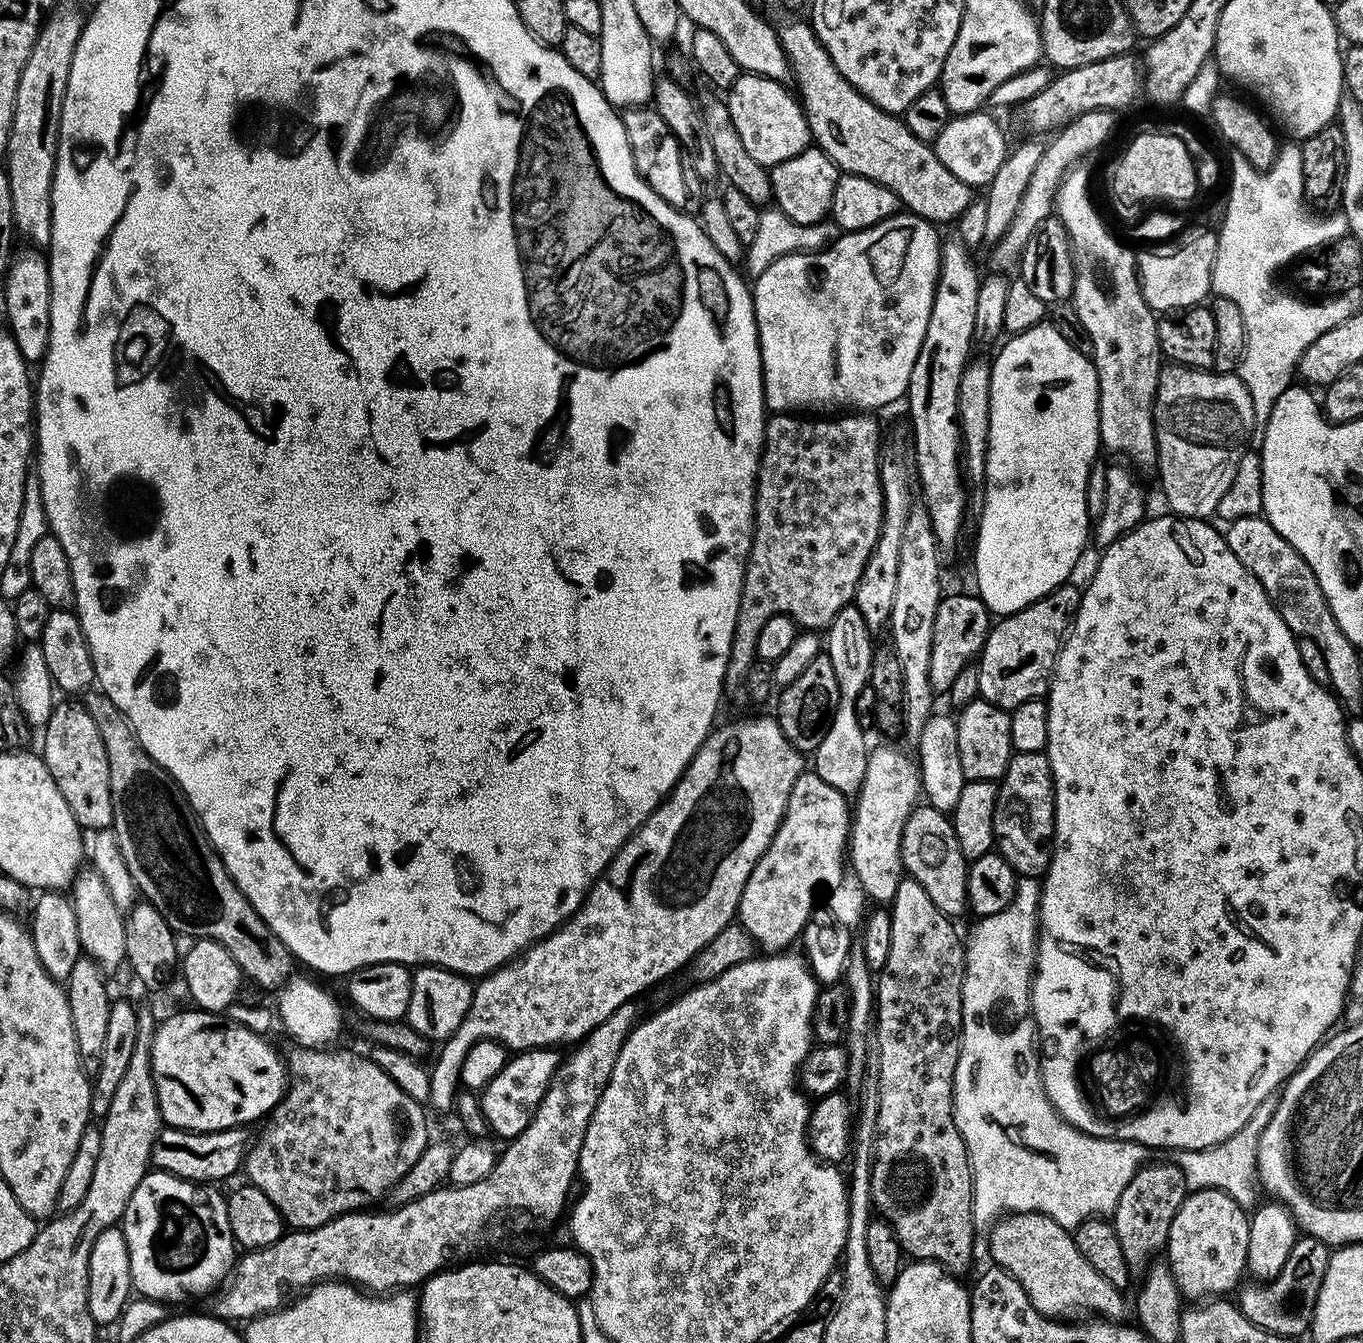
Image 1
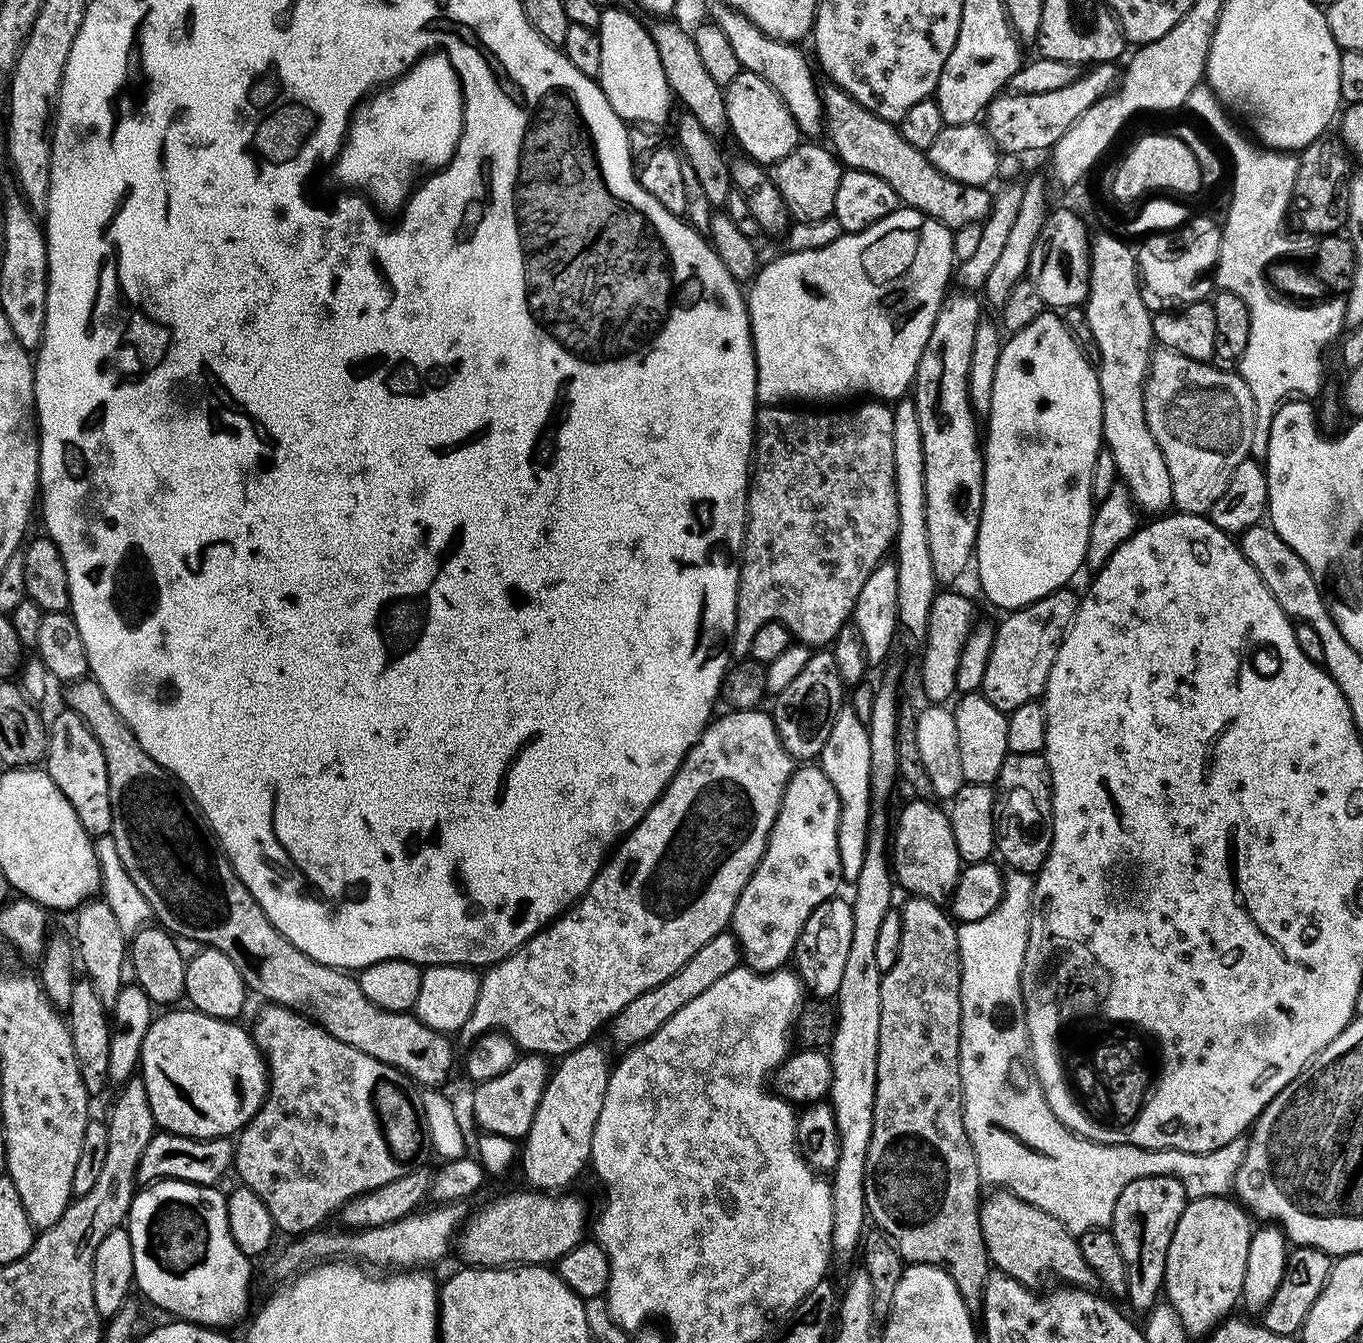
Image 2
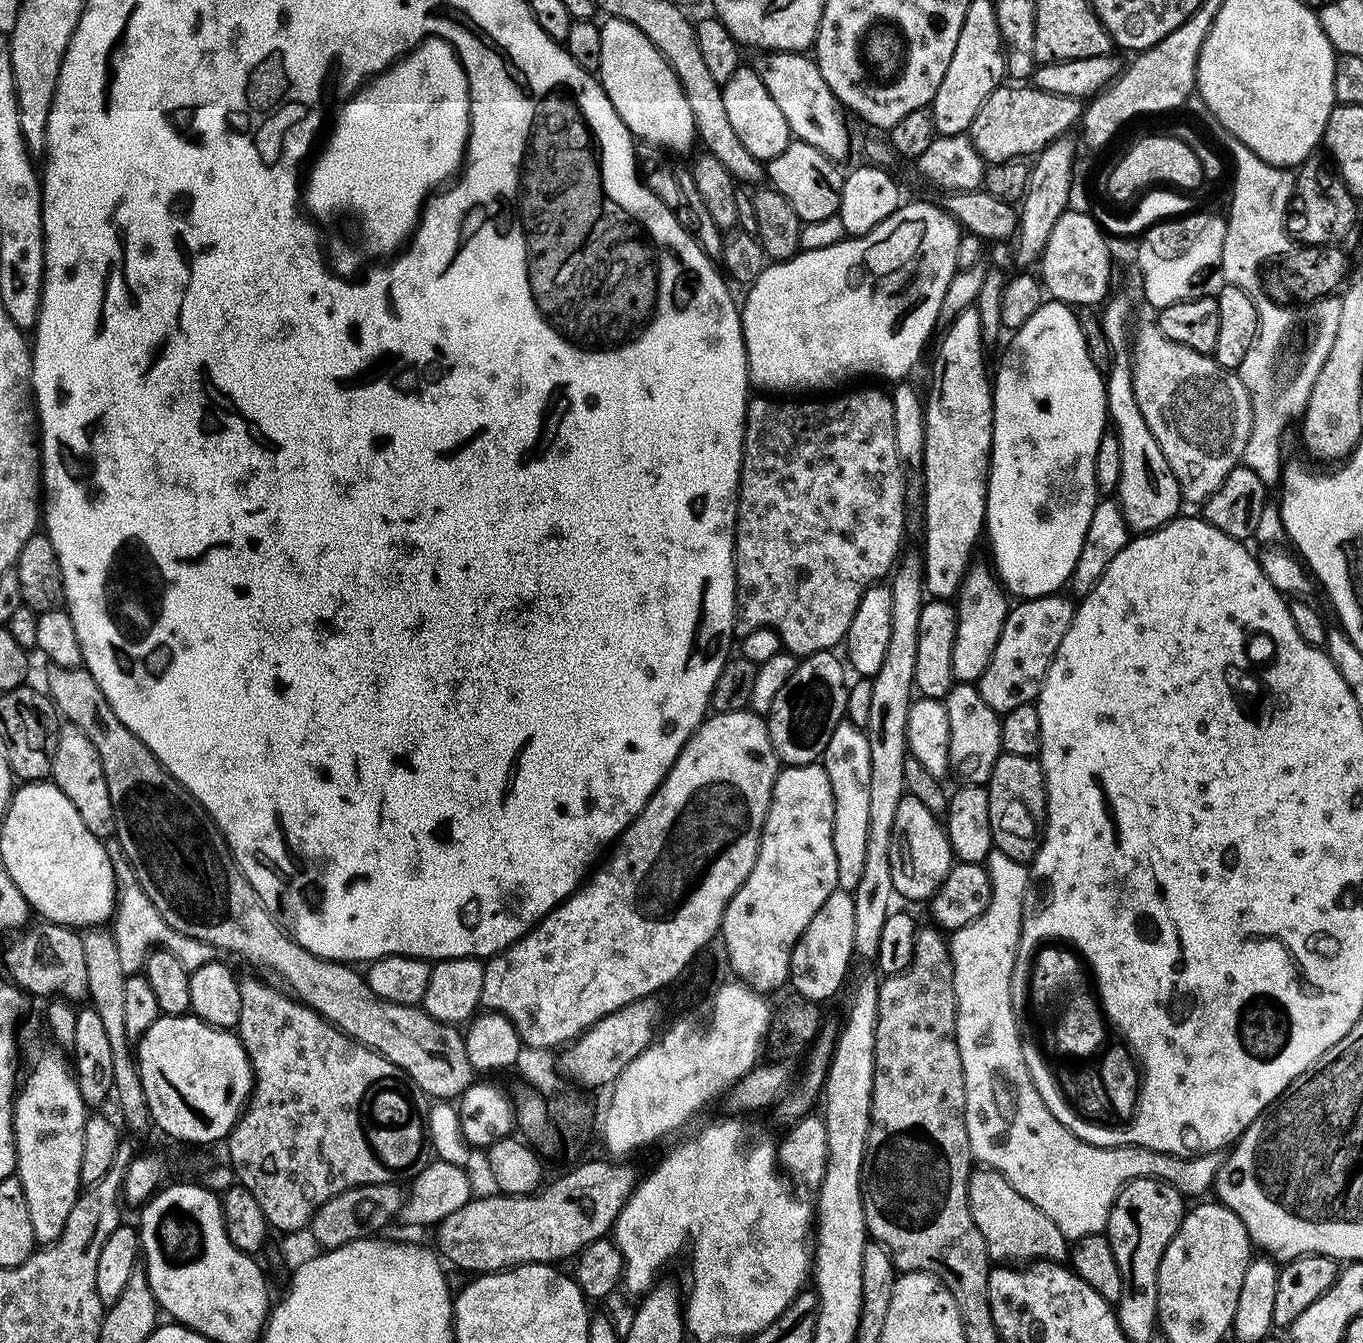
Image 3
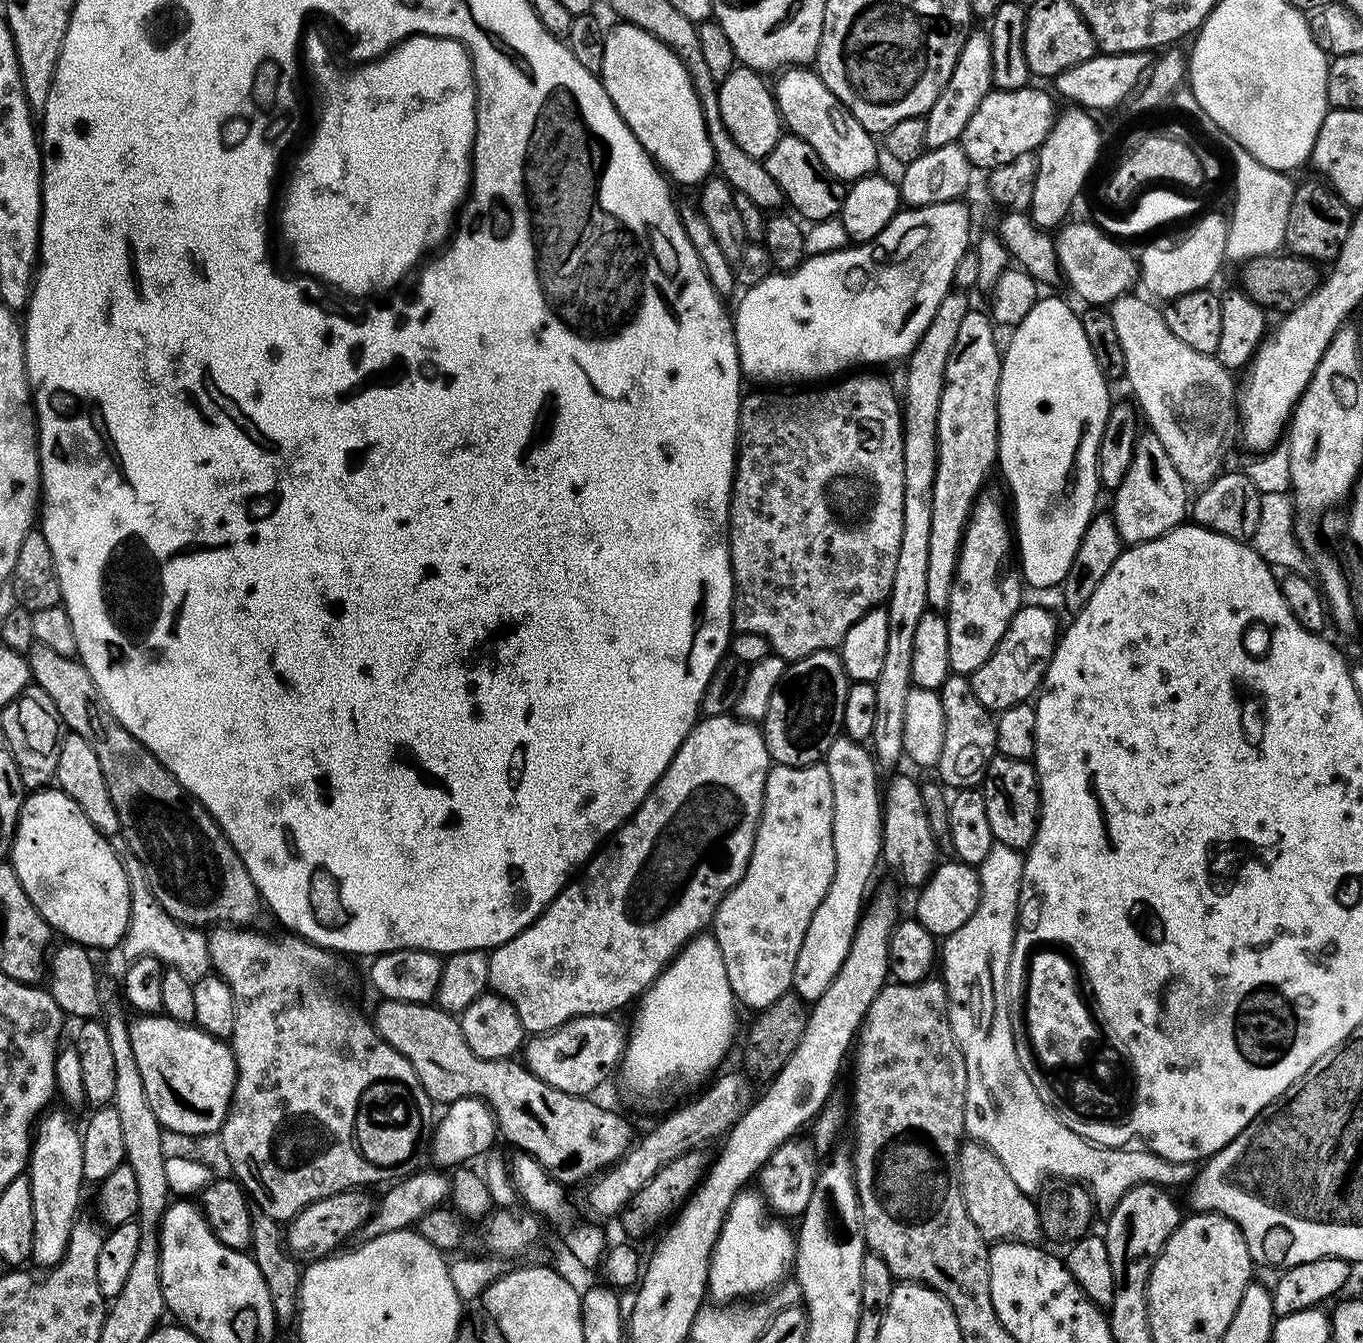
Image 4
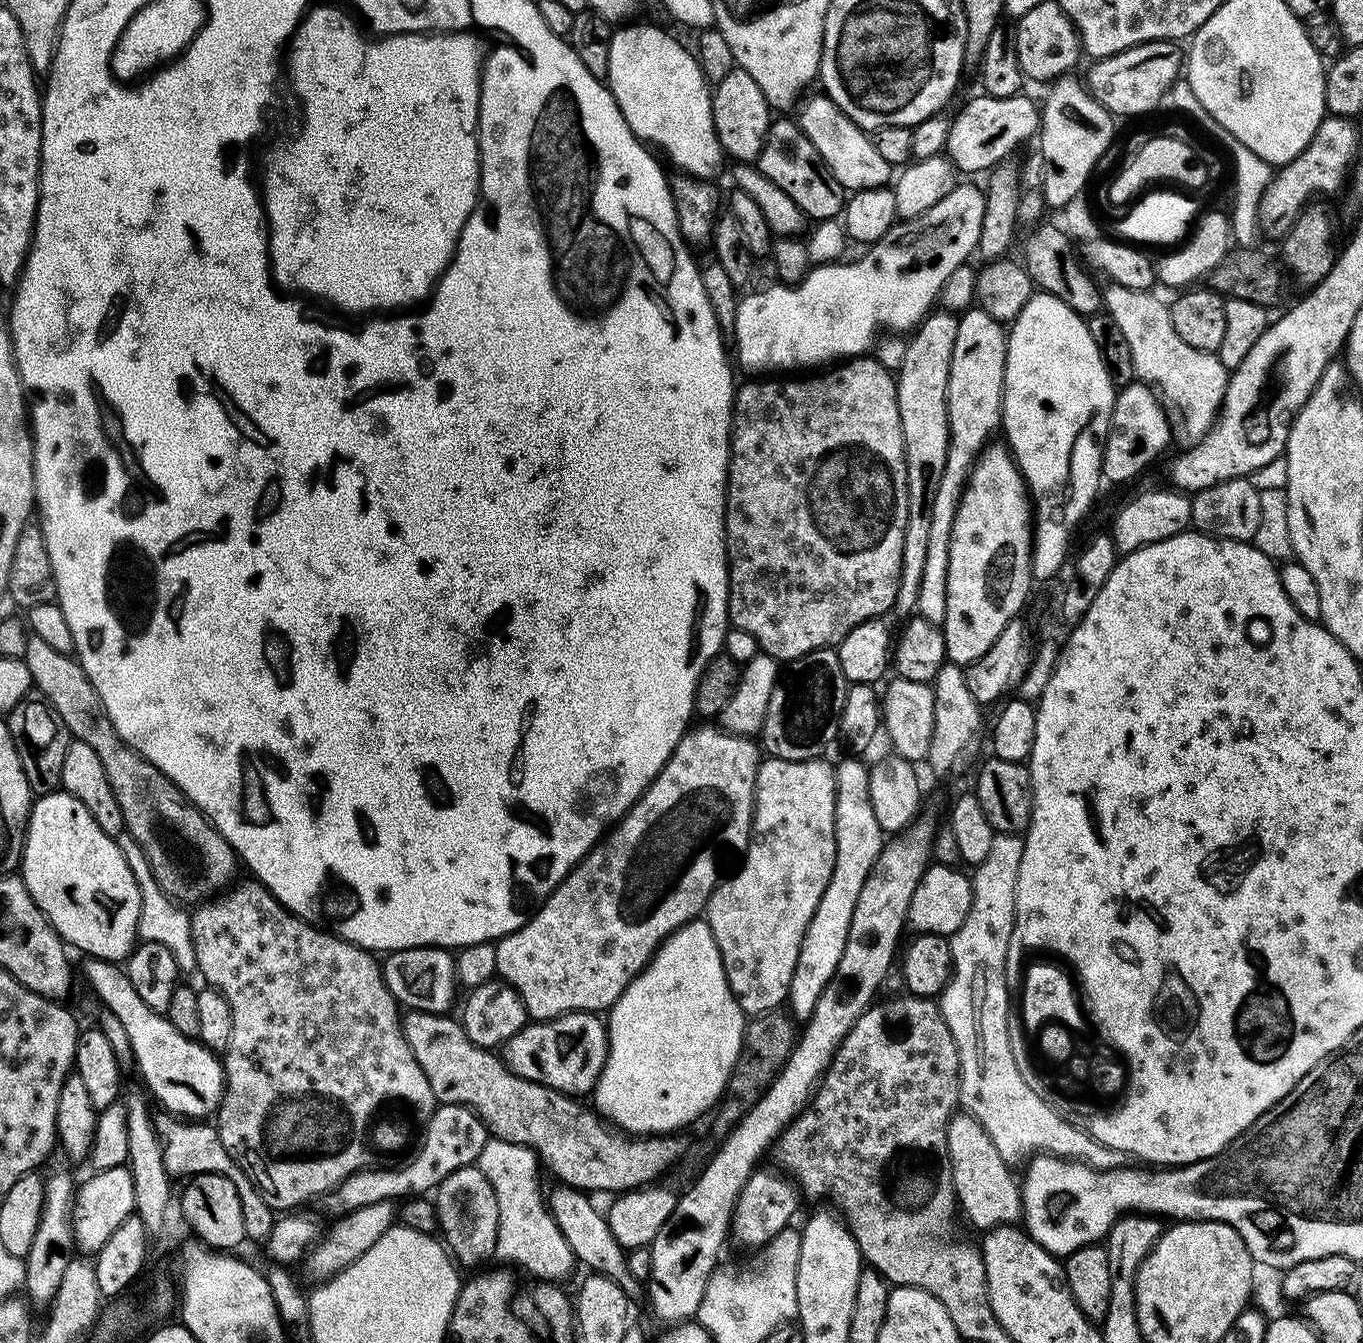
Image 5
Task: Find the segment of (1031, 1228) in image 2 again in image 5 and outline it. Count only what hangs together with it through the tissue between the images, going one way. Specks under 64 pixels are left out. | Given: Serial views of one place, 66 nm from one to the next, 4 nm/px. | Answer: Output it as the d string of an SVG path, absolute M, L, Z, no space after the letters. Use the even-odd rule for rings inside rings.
M960 1110L953 1115L952 1120L948 1123L946 1142L948 1143L948 1157L952 1167L952 1181L956 1184L959 1211L963 1215L965 1212L969 1222L974 1227L980 1228L979 1230L997 1228L1003 1224L1016 1224L1021 1219L1024 1210L1022 1188L1017 1177L1016 1180L1012 1177L1013 1169L1004 1161L1002 1154L998 1154L998 1146L994 1146L990 1134L986 1134L986 1130L972 1115Z

